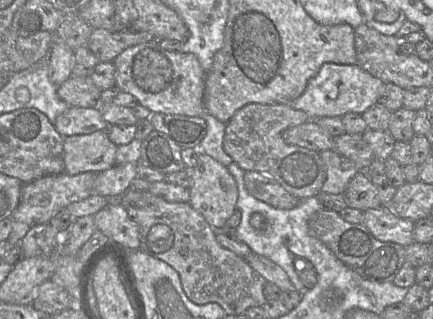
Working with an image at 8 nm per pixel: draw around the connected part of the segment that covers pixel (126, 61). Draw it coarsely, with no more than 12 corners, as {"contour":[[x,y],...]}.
{"contour":[[157,40],[113,61],[115,87],[152,113],[202,116],[206,72]]}

